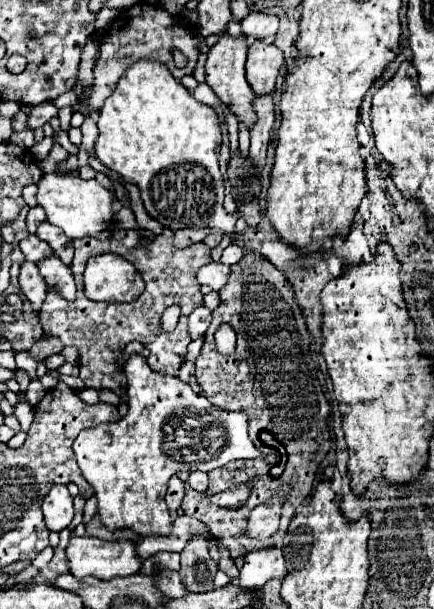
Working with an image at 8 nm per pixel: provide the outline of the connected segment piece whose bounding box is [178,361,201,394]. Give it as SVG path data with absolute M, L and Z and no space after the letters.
M186 361L178 371L178 377L183 380L183 382L189 384L191 389L195 394L200 394L198 382L195 376L195 364L193 362Z

